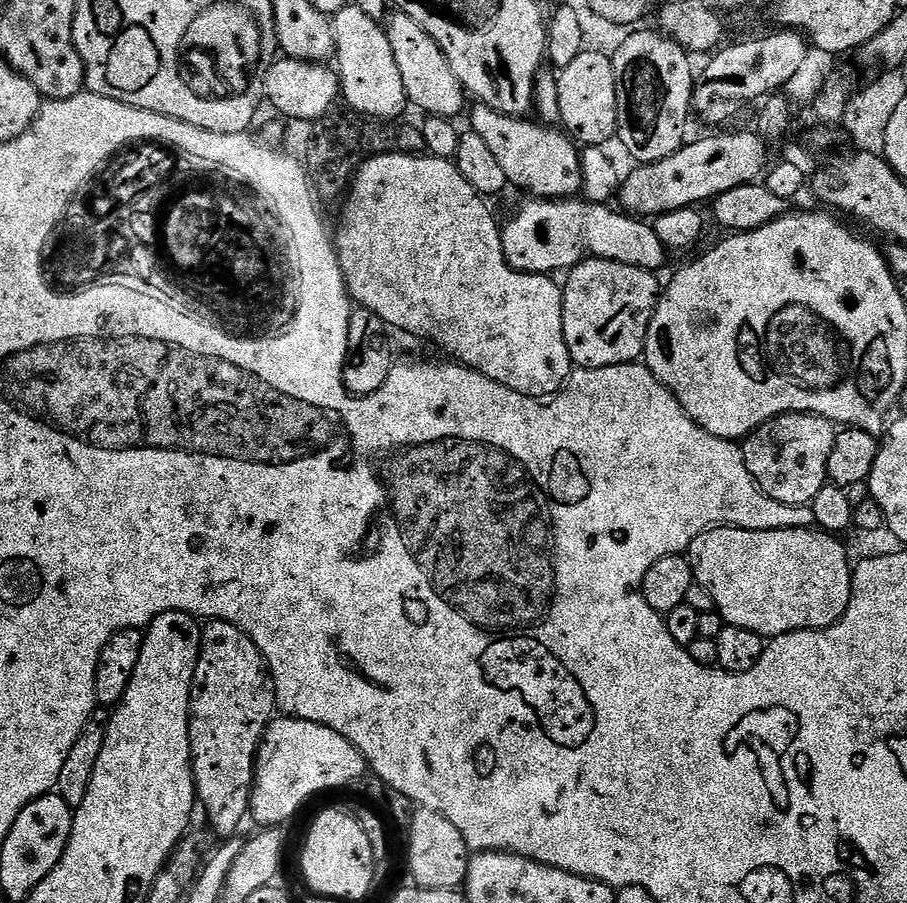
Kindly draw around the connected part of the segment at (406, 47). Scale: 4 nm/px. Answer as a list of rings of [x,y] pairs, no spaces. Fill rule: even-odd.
[[[393,11],[387,17],[386,31],[390,38],[390,50],[394,50],[394,62],[398,62],[398,70],[402,74],[402,86],[406,86],[409,105],[413,109],[421,108],[428,116],[456,118],[464,108],[466,93],[438,42],[434,42],[434,38],[430,38],[430,34],[426,34],[426,30],[422,30],[422,26],[418,26],[418,22],[405,12]]]

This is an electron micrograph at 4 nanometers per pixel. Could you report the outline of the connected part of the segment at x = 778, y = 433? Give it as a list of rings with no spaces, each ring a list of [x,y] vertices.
[[[784,412],[744,437],[742,447],[746,470],[750,470],[761,492],[778,503],[811,505],[818,490],[829,483],[830,450],[834,450],[837,431],[837,425],[825,416],[815,416],[809,412]]]

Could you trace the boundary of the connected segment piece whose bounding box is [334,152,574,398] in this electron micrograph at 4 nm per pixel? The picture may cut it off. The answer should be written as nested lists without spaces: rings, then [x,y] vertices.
[[[382,152],[378,156],[372,156],[360,166],[360,171],[356,173],[347,196],[348,201],[344,204],[344,213],[340,216],[340,225],[337,226],[336,232],[334,228],[334,243],[336,257],[344,275],[344,284],[348,287],[349,297],[359,307],[374,310],[378,318],[387,322],[389,329],[396,331],[397,328],[400,332],[409,332],[410,335],[417,336],[420,340],[429,340],[430,343],[437,344],[448,355],[445,357],[451,358],[455,363],[462,364],[466,368],[472,368],[475,372],[481,372],[486,378],[518,394],[551,398],[563,389],[574,371],[570,350],[566,346],[566,334],[562,326],[563,287],[559,283],[555,284],[552,281],[555,279],[551,275],[519,272],[508,265],[502,250],[502,238],[500,237],[502,228],[498,220],[496,224],[491,210],[488,209],[489,201],[476,193],[474,186],[470,186],[466,178],[462,178],[462,174],[456,169],[452,160],[443,160],[427,154]]]

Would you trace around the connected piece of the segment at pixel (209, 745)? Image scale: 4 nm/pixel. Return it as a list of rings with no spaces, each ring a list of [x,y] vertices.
[[[221,620],[207,621],[200,630],[200,657],[192,679],[192,701],[188,707],[188,733],[192,743],[192,780],[196,784],[199,807],[204,808],[207,827],[217,837],[227,838],[241,831],[240,823],[249,815],[256,752],[260,739],[277,715],[276,691],[268,663],[252,639],[238,626]]]

